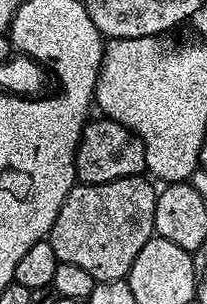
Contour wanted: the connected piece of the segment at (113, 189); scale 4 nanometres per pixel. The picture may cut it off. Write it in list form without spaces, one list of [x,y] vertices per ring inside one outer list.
[[[144,175],[128,176],[127,178],[119,178],[115,182],[103,182],[102,184],[82,184],[80,182],[74,184],[73,189],[67,194],[67,198],[63,202],[63,210],[59,210],[59,218],[55,218],[55,226],[51,226],[49,231],[47,239],[51,250],[55,250],[58,261],[75,262],[75,266],[83,266],[83,270],[87,270],[87,274],[91,274],[91,278],[95,278],[99,282],[103,280],[126,279],[131,266],[135,262],[135,258],[139,258],[139,250],[143,250],[143,246],[147,246],[147,242],[153,239],[155,235],[153,223],[155,222],[157,193],[158,189],[155,187],[154,181],[146,178]]]

